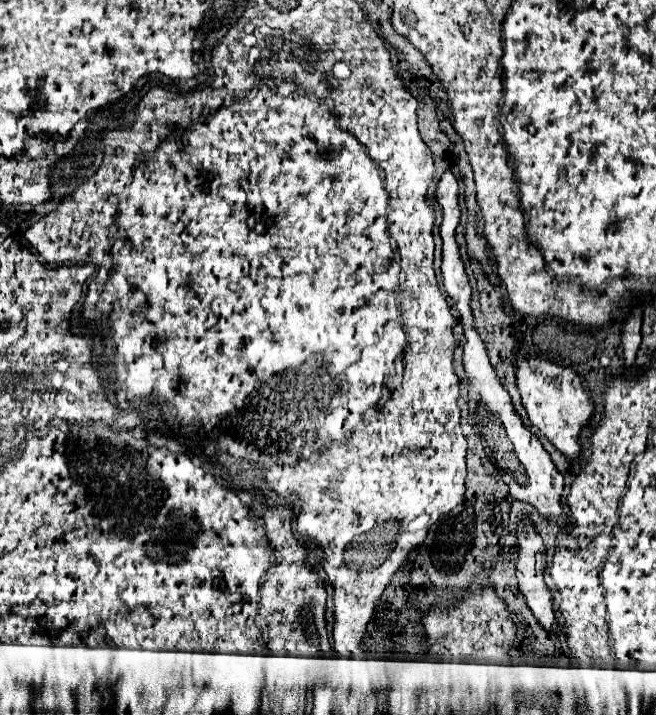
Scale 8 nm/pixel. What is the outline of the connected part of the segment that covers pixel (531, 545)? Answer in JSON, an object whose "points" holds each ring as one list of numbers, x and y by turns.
{"points":[[524,521,518,529,518,589,524,595,538,623,548,631,558,631,558,621,552,607,552,593,544,583,546,553,540,535]]}

